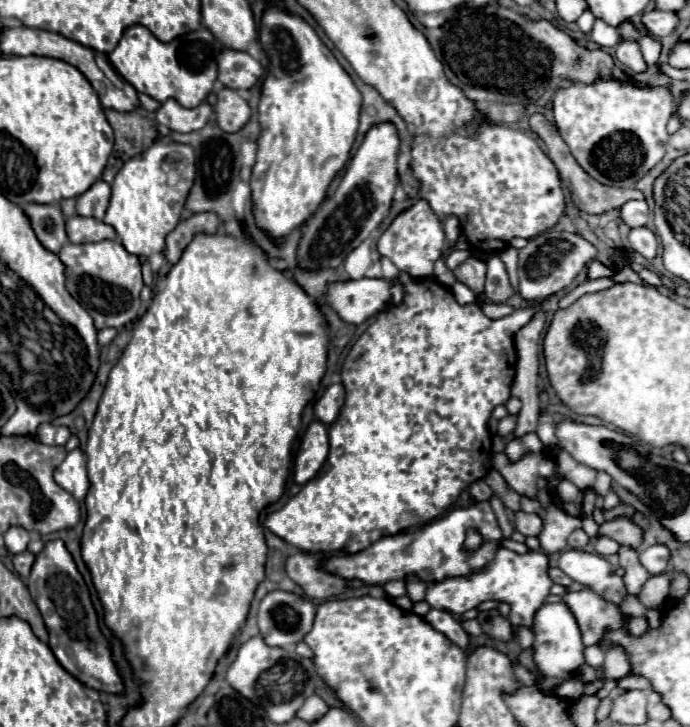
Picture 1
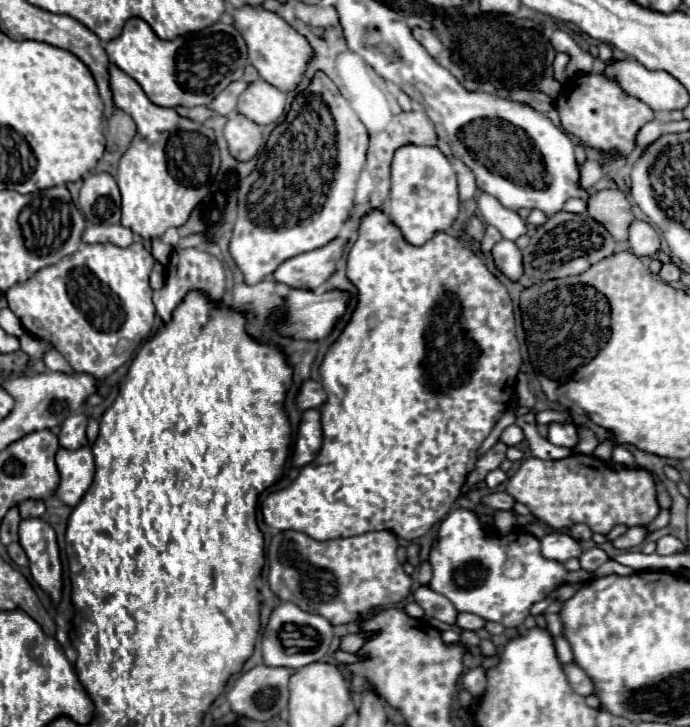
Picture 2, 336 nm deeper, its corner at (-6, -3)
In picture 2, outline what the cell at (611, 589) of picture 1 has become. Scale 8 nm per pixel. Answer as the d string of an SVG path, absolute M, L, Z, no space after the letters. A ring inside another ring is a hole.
M551 531L541 537L541 555L559 563L565 563L571 557L581 557L581 547L565 531Z

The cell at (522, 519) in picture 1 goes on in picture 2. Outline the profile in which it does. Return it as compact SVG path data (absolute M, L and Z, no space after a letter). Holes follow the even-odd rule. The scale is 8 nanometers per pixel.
M497 491L497 493L487 493L481 497L481 503L491 507L491 509L513 509L515 499L511 495L507 495L505 491Z

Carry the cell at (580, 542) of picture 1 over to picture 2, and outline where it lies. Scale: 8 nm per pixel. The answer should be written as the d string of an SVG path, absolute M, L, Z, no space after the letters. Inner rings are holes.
M577 523L577 525L573 525L573 527L569 529L569 535L571 535L573 539L577 539L577 541L589 541L593 533L591 533L591 529L589 529L587 525Z

